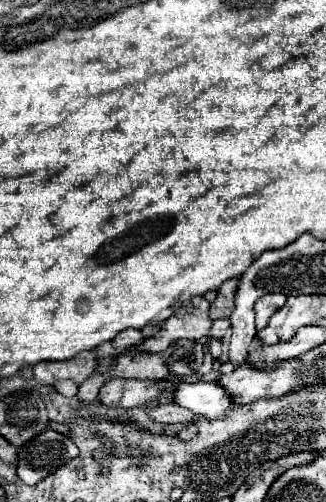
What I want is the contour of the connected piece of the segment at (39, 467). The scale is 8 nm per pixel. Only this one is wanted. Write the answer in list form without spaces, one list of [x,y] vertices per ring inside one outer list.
[[[44,430],[30,442],[18,448],[16,474],[24,484],[36,484],[52,474],[66,460],[78,456],[74,442],[54,430]]]

